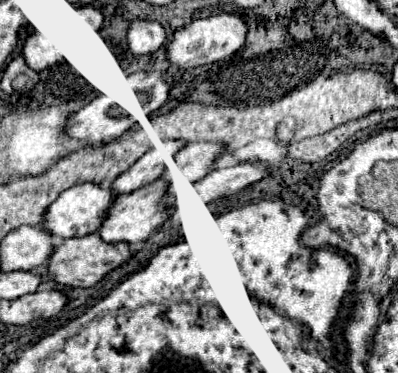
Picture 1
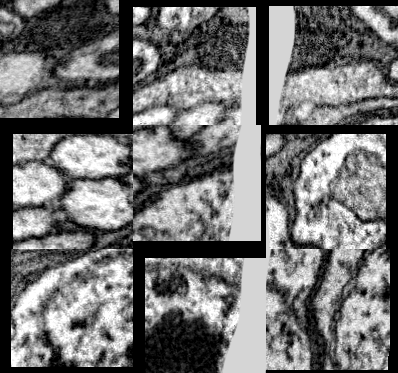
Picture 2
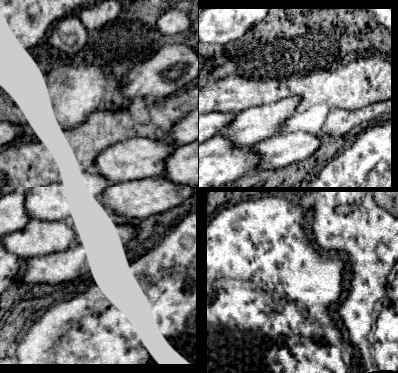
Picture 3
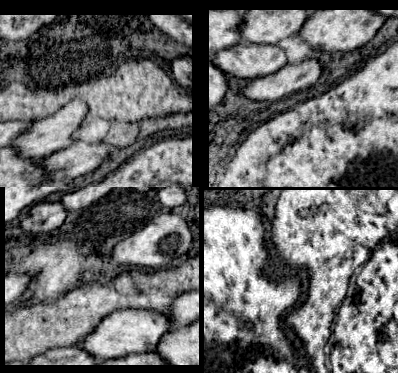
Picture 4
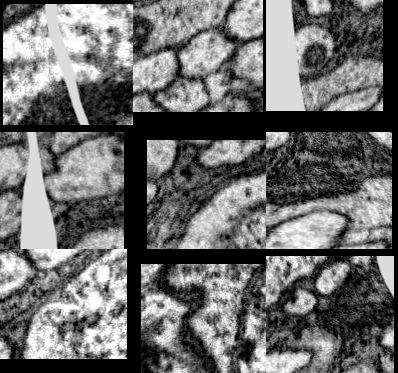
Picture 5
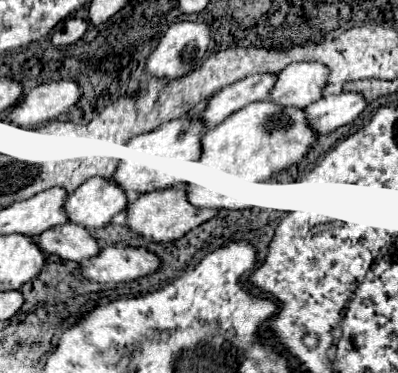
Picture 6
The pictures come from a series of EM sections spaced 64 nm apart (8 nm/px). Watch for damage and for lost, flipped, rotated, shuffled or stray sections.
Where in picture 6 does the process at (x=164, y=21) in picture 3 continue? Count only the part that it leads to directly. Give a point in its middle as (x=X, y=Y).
(x=192, y=1)

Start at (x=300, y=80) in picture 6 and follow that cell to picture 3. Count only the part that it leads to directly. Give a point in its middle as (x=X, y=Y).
(x=253, y=127)

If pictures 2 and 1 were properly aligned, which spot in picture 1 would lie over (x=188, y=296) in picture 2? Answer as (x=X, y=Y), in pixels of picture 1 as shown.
(x=180, y=334)

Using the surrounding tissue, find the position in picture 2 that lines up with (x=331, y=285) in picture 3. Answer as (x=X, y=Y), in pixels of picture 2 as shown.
(x=303, y=275)

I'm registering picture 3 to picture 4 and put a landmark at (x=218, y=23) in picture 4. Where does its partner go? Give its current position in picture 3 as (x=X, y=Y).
(x=19, y=200)

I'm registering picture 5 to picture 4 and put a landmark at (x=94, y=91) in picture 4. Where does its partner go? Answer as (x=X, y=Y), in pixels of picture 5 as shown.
(x=340, y=207)

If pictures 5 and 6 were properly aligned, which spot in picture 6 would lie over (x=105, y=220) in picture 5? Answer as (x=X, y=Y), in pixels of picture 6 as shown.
(x=232, y=229)

